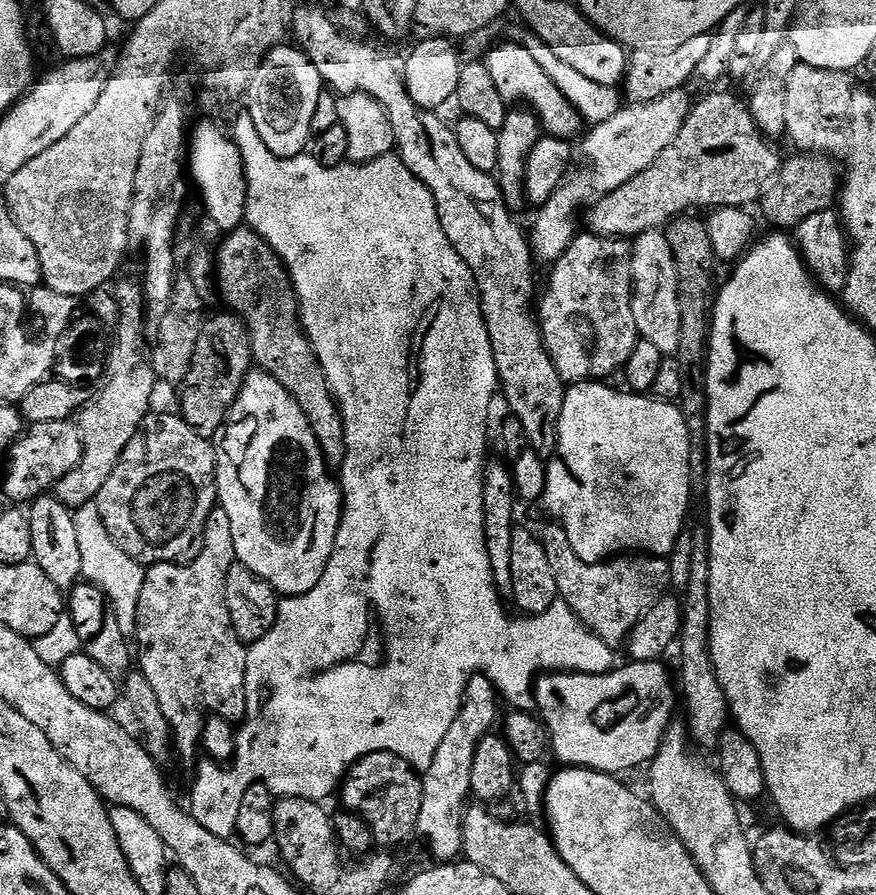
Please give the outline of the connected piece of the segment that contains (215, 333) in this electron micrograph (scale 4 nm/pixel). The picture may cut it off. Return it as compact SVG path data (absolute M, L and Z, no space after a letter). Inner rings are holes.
M227 315L216 316L213 320L212 317L205 319L202 330L198 334L198 346L194 346L194 356L190 362L190 368L184 378L184 383L178 388L178 392L180 392L178 415L184 419L186 426L190 426L190 430L209 438L215 437L220 427L223 426L228 411L234 406L234 402L242 390L245 378L254 368L252 338L248 335L248 327L239 316Z

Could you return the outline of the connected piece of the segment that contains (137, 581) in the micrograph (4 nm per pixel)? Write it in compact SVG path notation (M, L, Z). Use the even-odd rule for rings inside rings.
M94 502L75 509L74 515L78 530L78 551L82 554L83 579L87 583L95 584L108 597L114 618L118 618L118 630L122 630L122 634L126 637L135 637L138 598L142 594L145 565L130 558L130 554L123 552L114 542L114 538L110 538Z

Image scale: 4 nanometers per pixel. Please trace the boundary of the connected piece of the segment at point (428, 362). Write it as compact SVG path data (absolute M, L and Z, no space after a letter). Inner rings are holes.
M244 110L244 111L241 111L241 112L240 112L240 117L238 117L238 118L237 118L237 120L236 120L236 125L234 125L234 126L233 126L233 128L230 128L230 135L231 135L231 137L232 137L232 139L233 139L233 140L235 140L235 141L236 141L236 145L237 145L237 146L238 146L238 150L239 150L239 151L240 151L240 153L241 153L241 154L242 154L242 162L243 162L243 163L244 163L244 177L245 177L245 178L246 178L246 182L247 182L247 183L248 183L248 197L247 197L247 198L246 198L246 214L245 214L245 215L244 215L244 219L245 219L245 221L246 221L246 224L247 224L247 227L249 227L249 228L253 228L253 230L255 230L255 231L256 231L256 232L257 232L257 234L259 234L259 235L260 235L260 237L261 237L261 238L262 238L262 239L264 239L264 240L265 240L265 242L267 242L267 244L268 244L268 245L269 245L269 246L271 246L271 248L272 248L272 249L274 249L274 251L276 251L276 253L277 253L277 254L278 254L278 258L279 258L279 259L280 259L280 261L282 261L282 262L283 262L283 263L284 263L284 266L285 266L285 268L287 268L287 269L288 269L288 276L289 276L289 277L290 277L290 279L291 279L291 280L292 280L292 288L293 288L293 290L295 290L295 291L296 291L296 300L297 300L297 302L299 302L299 304L300 304L300 326L301 326L301 328L303 328L303 329L304 329L304 332L305 332L305 334L307 334L307 335L308 335L308 340L309 340L309 341L310 341L310 342L311 342L311 343L312 343L312 349L313 349L313 350L314 350L314 354L315 354L315 355L316 355L316 357L317 357L317 358L318 358L318 362L319 362L319 363L320 363L320 365L321 365L321 366L322 366L322 370L323 370L323 371L324 371L324 373L325 373L325 374L326 374L326 382L327 382L327 383L328 383L328 385L329 385L329 386L330 386L330 390L331 390L331 391L332 391L332 395L333 395L333 396L335 396L335 398L336 398L336 403L337 403L337 404L339 404L339 406L340 406L340 413L341 413L341 414L342 414L342 418L343 418L343 419L344 419L344 429L345 429L345 430L346 430L346 450L347 450L347 451L348 451L348 452L347 452L347 453L346 453L346 455L345 455L345 456L344 456L344 465L343 465L343 466L341 466L341 467L340 467L340 469L338 469L338 483L339 483L339 485L340 485L340 487L341 487L341 489L342 489L342 511L341 511L341 513L340 513L340 529L339 529L339 530L338 530L338 538L337 538L337 539L336 539L336 545L335 545L335 546L334 546L334 554L333 554L333 555L332 555L332 557L331 557L331 558L330 558L330 562L329 562L329 563L328 563L328 565L327 565L327 566L326 566L326 570L325 570L325 571L324 571L324 573L323 573L323 574L322 574L322 578L321 578L321 579L320 579L320 581L319 581L319 582L318 582L318 586L314 586L314 590L310 590L310 591L309 591L309 592L307 592L307 593L306 593L306 594L302 594L302 595L301 595L301 596L289 596L289 597L287 597L287 598L284 598L284 599L281 599L281 600L280 600L280 601L279 601L279 604L278 604L278 607L277 607L277 610L276 610L276 621L275 621L275 622L274 622L274 626L273 626L273 627L272 627L272 629L270 629L270 631L269 631L269 632L267 632L267 634L266 634L266 635L264 635L264 637L263 637L263 638L261 638L261 640L259 640L259 641L258 641L258 642L254 642L254 643L253 643L253 644L252 644L252 645L250 645L250 647L249 647L249 648L248 648L248 657L247 657L247 658L246 658L246 714L245 714L245 715L244 715L244 719L243 719L243 721L242 721L242 723L241 723L241 724L240 724L240 725L239 725L239 728L238 728L238 731L237 731L237 732L236 732L236 733L235 733L235 740L236 740L236 752L235 752L235 756L233 756L233 757L232 757L232 759L231 759L231 761L230 761L230 763L229 763L229 765L227 765L227 766L224 766L224 767L222 767L222 766L221 766L221 765L220 765L220 764L219 764L219 763L218 763L218 762L217 762L217 761L215 761L215 760L213 760L213 759L209 759L209 758L204 758L204 759L201 759L201 760L200 760L200 761L199 761L199 763L197 763L197 764L196 764L196 765L195 765L195 767L196 767L196 766L197 766L197 768L196 768L196 776L195 776L195 778L194 778L194 784L193 784L193 786L192 786L192 790L191 790L191 792L190 792L190 805L188 805L188 811L189 811L189 812L190 812L190 814L191 814L191 816L192 816L192 817L193 817L193 818L194 818L194 819L195 819L195 821L196 821L196 822L198 822L198 824L199 824L199 825L200 825L200 826L203 826L203 827L204 827L204 829L205 829L205 830L208 830L208 832L210 832L210 833L212 833L212 834L214 834L214 835L215 835L215 836L216 836L216 837L222 837L222 838L224 838L224 839L227 839L227 840L228 840L228 839L231 839L231 838L232 838L232 837L233 837L233 836L234 836L234 835L235 835L235 833L236 833L236 828L237 828L237 826L236 826L236 821L237 821L237 819L238 819L238 813L239 813L239 811L240 811L240 804L241 804L241 802L242 802L242 798L243 798L243 797L244 797L244 796L245 796L245 794L246 794L246 790L249 790L249 788L250 788L250 786L251 786L251 785L252 785L252 784L265 784L265 785L266 785L266 786L267 786L267 787L268 787L268 789L269 789L269 791L270 791L270 792L271 792L271 793L272 793L272 795L273 795L273 797L276 797L276 798L283 798L283 797L285 797L285 796L289 796L289 797L290 797L290 798L302 798L302 799L303 799L303 800L315 800L315 801L317 801L317 802L324 802L324 801L327 801L327 799L326 799L326 798L327 798L327 796L328 796L328 795L330 795L330 794L331 794L331 792L332 792L332 791L334 791L334 790L335 790L335 788L336 788L336 791L337 791L337 789L339 789L339 788L340 788L340 787L341 787L341 784L342 784L342 781L343 781L343 780L344 780L344 779L345 779L345 776L346 776L346 770L347 770L347 769L349 769L349 768L351 768L351 767L352 767L352 765L354 765L354 764L356 764L356 763L357 763L357 762L358 762L358 761L360 761L360 759L361 759L361 758L363 758L363 756L369 756L369 755L370 755L370 754L374 754L374 753L375 753L375 752L389 752L389 753L390 753L390 754L394 754L394 755L395 755L395 756L397 756L397 757L398 757L398 758L402 758L402 759L403 759L403 760L404 760L404 761L405 761L405 762L407 762L407 764L408 764L408 765L409 765L409 766L410 766L410 767L412 767L412 768L415 768L415 769L416 769L416 771L417 771L417 773L420 773L420 774L423 774L423 773L424 773L424 772L425 772L425 770L427 770L427 769L428 769L428 767L429 767L429 766L430 766L430 762L434 762L434 754L435 754L435 753L436 753L436 752L437 752L437 751L438 751L438 746L439 746L439 745L440 745L440 743L441 743L441 742L442 742L442 738L446 738L446 730L450 730L450 726L451 726L451 725L452 725L452 723L453 723L453 722L454 722L454 718L455 718L455 717L456 717L456 715L457 715L457 714L458 714L458 710L459 710L459 709L460 709L460 703L461 703L461 702L462 702L462 698L463 698L463 697L464 697L464 691L465 691L465 690L466 690L466 686L467 686L467 685L468 685L468 683L469 683L469 682L470 682L470 678L471 678L471 677L472 677L472 676L475 676L475 675L477 675L477 674L479 674L479 675L482 675L482 676L485 676L485 678L486 678L486 679L487 679L487 680L489 680L489 682L491 682L491 683L492 683L492 685L493 685L493 687L495 687L495 688L496 688L496 690L497 690L497 693L498 693L498 696L499 696L499 699L500 699L500 700L501 700L501 701L503 701L503 703L504 703L504 700L505 700L505 702L506 702L506 703L508 703L508 704L512 704L512 705L508 705L508 706L511 706L511 707L512 707L512 708L513 708L513 709L516 709L516 710L532 710L532 709L535 709L535 707L536 707L536 698L535 698L535 695L534 695L534 681L535 681L535 680L536 680L536 679L537 679L537 677L539 677L539 676L540 676L540 675L541 675L541 674L547 674L547 673L549 673L549 672L581 672L581 673L582 673L582 674L594 674L594 675L595 675L595 676L597 676L597 678L598 678L598 677L600 677L600 675L602 675L602 673L604 673L604 672L611 672L611 671L612 671L612 669L613 669L613 667L614 667L614 661L612 661L612 652L614 652L614 648L613 648L613 645L610 645L610 644L607 644L607 643L606 643L606 642L602 642L602 638L598 638L598 637L597 637L597 636L596 636L596 635L595 635L595 634L593 634L593 632L592 632L592 631L591 631L591 630L590 630L590 629L589 629L589 628L587 628L587 626L585 626L585 625L584 625L584 624L583 624L583 623L582 623L582 622L581 622L581 620L580 620L580 619L579 619L579 618L578 618L578 617L576 617L576 615L575 615L575 614L574 614L574 610L570 610L570 606L569 606L569 605L568 605L568 604L567 604L567 602L566 602L566 601L564 601L564 600L562 600L562 599L559 599L559 598L557 598L557 600L556 600L556 601L555 601L555 602L554 602L554 606L550 606L550 610L549 610L549 611L548 611L548 612L544 612L544 613L542 613L542 615L541 615L541 616L525 616L525 615L523 615L523 614L515 614L515 615L516 615L516 616L512 616L512 617L508 617L508 612L507 612L507 610L506 610L506 609L504 609L504 604L505 604L505 601L504 601L504 600L503 600L503 599L502 599L502 597L501 597L501 595L500 595L500 591L498 591L498 589L496 589L496 583L495 583L495 582L494 582L494 574L493 574L493 573L492 573L492 570L491 570L491 566L490 566L490 554L489 554L489 553L488 553L488 550L487 550L487 548L486 548L486 530L485 530L485 529L484 529L484 511L483 511L483 510L482 510L482 494L483 494L483 493L484 493L484 465L485 465L485 463L486 463L486 457L487 457L487 456L488 456L488 455L489 455L489 453L488 453L488 454L487 454L487 452L488 452L488 415L490 415L490 414L491 414L491 412L492 412L492 399L494 399L494 398L495 398L495 396L496 396L496 399L497 399L497 396L498 396L498 377L497 377L497 374L496 374L496 363L495 363L495 362L494 362L494 350L493 350L493 349L492 349L492 343L491 343L491 342L490 342L490 334L489 334L489 333L488 333L488 331L487 331L487 330L486 330L486 322L485 322L485 321L484 321L484 315L483 315L483 314L482 314L482 302L481 302L481 301L480 301L480 291L479 291L479 290L478 290L478 286L477 286L477 285L476 285L476 279L475 279L475 278L474 278L474 274L473 274L473 273L472 273L472 271L471 271L471 270L470 270L470 266L466 266L466 262L462 262L462 258L461 258L461 257L460 257L460 255L459 255L459 254L458 254L458 250L454 250L454 246L453 246L453 245L452 245L452 243L451 243L451 242L450 242L450 238L446 238L446 230L442 230L442 222L441 222L441 221L440 221L440 219L439 219L439 218L438 218L438 210L437 210L437 209L436 209L436 203L435 203L435 202L434 202L434 198L433 198L433 197L432 197L432 195L431 195L431 194L430 194L430 190L429 190L429 189L428 189L428 187L427 187L427 186L426 186L426 185L425 185L425 184L423 184L423 183L422 183L422 182L421 182L421 180L419 180L419 179L418 179L418 178L414 178L414 174L410 174L410 170L409 170L409 169L408 169L408 168L407 168L407 166L406 166L406 165L405 165L405 164L404 164L404 163L403 163L403 161L401 161L401 160L400 160L400 158L399 158L399 155L396 155L396 154L389 154L389 155L386 155L386 156L383 156L383 157L382 157L382 158L378 158L378 159L377 159L377 160L372 160L372 161L371 161L371 162L369 162L369 164L353 164L353 163L351 163L351 162L345 162L345 163L343 163L343 164L339 164L339 165L338 165L338 166L337 166L337 167L336 167L336 168L327 168L327 167L326 167L326 166L322 166L322 165L321 165L321 164L320 164L320 163L318 163L318 161L317 161L317 160L316 160L316 159L314 159L314 158L313 158L313 156L311 156L311 154L305 154L305 155L302 155L302 156L295 156L295 157L294 157L294 158L290 158L290 159L289 159L289 160L279 160L279 158L277 158L277 157L276 157L276 156L275 156L275 155L274 155L274 154L270 154L270 150L266 150L266 146L265 146L265 145L264 145L264 143L263 143L263 142L262 142L262 138L258 138L258 130L254 130L254 122L253 122L253 121L252 121L252 119L251 119L251 118L250 118L250 114L249 114L249 113L248 113L248 112L247 112L247 111L246 111L246 110Z

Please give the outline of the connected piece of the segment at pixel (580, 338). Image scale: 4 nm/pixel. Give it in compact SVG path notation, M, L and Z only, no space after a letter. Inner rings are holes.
M589 235L587 239L577 238L573 240L571 246L562 254L562 258L558 258L555 264L551 265L552 281L548 284L548 293L545 296L543 293L538 304L538 319L540 329L544 334L544 344L548 347L548 353L552 355L552 361L558 374L566 382L600 382L608 378L604 376L610 375L611 372L619 373L630 358L630 354L634 354L634 346L638 339L636 323L634 322L634 306L632 305L634 295L632 290L632 244L624 238L601 238Z

